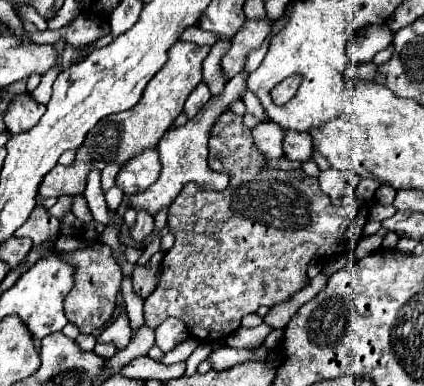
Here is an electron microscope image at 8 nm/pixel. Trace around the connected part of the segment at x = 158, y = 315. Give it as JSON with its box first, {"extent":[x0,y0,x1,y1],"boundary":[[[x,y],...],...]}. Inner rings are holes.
{"extent":[145,112,367,340],"boundary":[[[223,112],[223,116],[215,122],[215,126],[211,128],[211,138],[209,138],[209,166],[215,170],[215,172],[225,172],[229,174],[231,182],[229,182],[229,188],[223,190],[223,192],[201,192],[201,188],[197,184],[185,184],[183,190],[177,194],[177,198],[173,200],[171,208],[169,208],[169,232],[175,236],[175,244],[173,248],[165,254],[163,262],[161,262],[161,278],[159,278],[159,284],[157,288],[153,290],[153,294],[145,300],[145,324],[151,326],[151,328],[157,328],[165,318],[169,316],[175,316],[179,320],[183,320],[189,328],[189,334],[199,338],[199,340],[225,340],[231,332],[235,332],[241,324],[241,318],[247,316],[247,314],[253,314],[257,312],[259,306],[275,306],[279,302],[285,302],[287,298],[291,298],[291,294],[299,292],[303,286],[307,286],[309,278],[307,278],[307,262],[313,260],[313,258],[333,258],[339,254],[339,248],[343,250],[345,242],[347,240],[359,240],[363,236],[363,226],[367,222],[367,206],[363,202],[355,202],[351,206],[333,206],[331,200],[321,192],[319,188],[319,182],[317,178],[311,178],[307,176],[303,170],[293,170],[293,172],[283,172],[283,170],[263,170],[263,164],[265,164],[265,158],[263,154],[257,152],[257,148],[253,146],[253,140],[251,140],[251,130],[243,126],[241,122],[241,116],[233,114],[233,112]],[[271,224],[293,224],[291,228],[275,228]]]}

